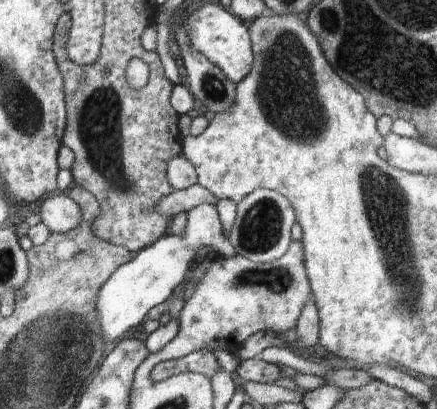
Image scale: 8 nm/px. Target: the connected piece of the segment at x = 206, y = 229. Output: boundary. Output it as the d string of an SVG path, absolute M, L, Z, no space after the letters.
M204 202L192 208L187 214L188 221L186 222L186 228L184 228L182 236L175 236L171 232L167 233L155 244L136 253L136 256L132 260L120 266L100 288L95 297L95 314L97 315L97 322L101 327L101 336L104 336L106 342L116 340L116 338L119 340L129 330L134 330L134 327L145 323L148 312L154 306L165 302L173 293L178 293L178 290L181 289L187 280L188 273L198 259L198 251L202 248L208 246L214 252L220 250L220 255L224 257L232 257L232 254L234 254L234 248L231 246L229 238L222 227L216 205Z

